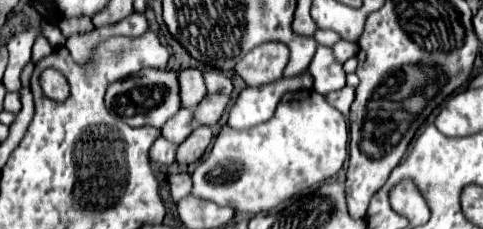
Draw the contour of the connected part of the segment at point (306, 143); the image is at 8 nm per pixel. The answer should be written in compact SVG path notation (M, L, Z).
M314 89L288 91L282 95L276 113L270 121L256 125L246 131L234 131L228 125L218 133L212 151L198 163L192 173L192 195L200 199L214 201L218 205L228 205L238 213L269 212L280 204L308 191L306 187L320 183L334 173L338 173L348 157L348 123L346 117L328 105L324 95Z

